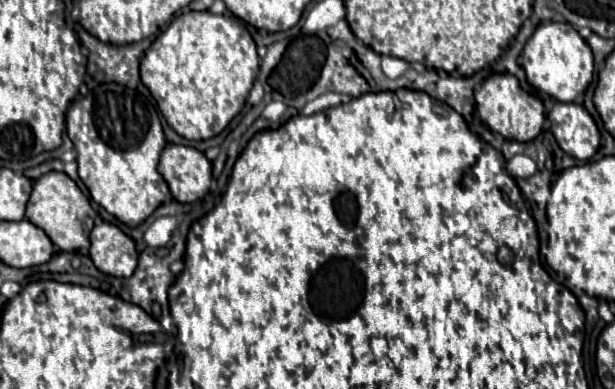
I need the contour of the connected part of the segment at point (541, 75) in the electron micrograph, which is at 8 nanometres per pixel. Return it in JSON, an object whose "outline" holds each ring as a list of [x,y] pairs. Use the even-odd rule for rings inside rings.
{"outline":[[[543,22],[527,40],[519,59],[531,88],[545,92],[559,102],[573,102],[585,92],[593,78],[593,54],[587,42],[567,22]]]}

